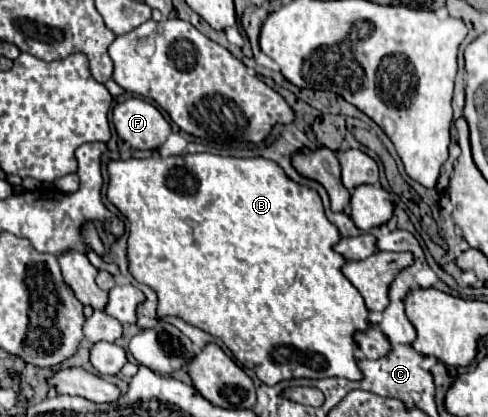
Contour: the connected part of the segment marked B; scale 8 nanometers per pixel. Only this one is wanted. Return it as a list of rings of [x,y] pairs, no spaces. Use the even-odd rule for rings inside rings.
[[[195,153],[195,155],[173,155],[173,157],[159,157],[159,159],[127,159],[127,161],[111,161],[109,163],[109,187],[107,187],[107,199],[131,221],[131,229],[129,229],[129,271],[131,275],[139,281],[139,283],[145,283],[149,285],[157,297],[159,297],[159,307],[157,307],[157,315],[159,317],[167,317],[167,315],[173,315],[173,317],[179,317],[183,319],[185,323],[193,325],[193,327],[199,327],[203,329],[205,333],[213,335],[213,337],[219,337],[227,347],[229,351],[233,353],[233,357],[243,365],[243,367],[249,367],[251,371],[257,373],[257,377],[265,383],[265,385],[275,385],[279,381],[287,381],[287,379],[325,379],[325,377],[345,377],[349,381],[361,381],[363,379],[363,373],[357,365],[357,357],[355,357],[355,349],[357,349],[357,343],[353,341],[353,333],[359,333],[359,331],[367,331],[369,329],[369,309],[365,307],[359,291],[349,283],[349,279],[345,279],[343,275],[343,265],[347,263],[347,259],[343,255],[339,255],[333,247],[337,245],[337,241],[341,239],[337,227],[333,223],[327,221],[325,213],[323,213],[323,205],[321,205],[321,199],[317,195],[315,189],[307,187],[307,185],[301,185],[301,183],[295,183],[293,179],[289,179],[285,175],[285,171],[275,163],[275,161],[269,161],[269,159],[263,159],[263,157],[255,157],[255,159],[237,159],[237,157],[221,157],[221,155],[211,155],[211,153]]]

